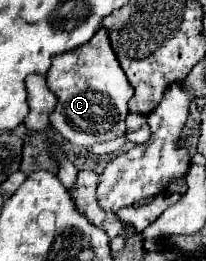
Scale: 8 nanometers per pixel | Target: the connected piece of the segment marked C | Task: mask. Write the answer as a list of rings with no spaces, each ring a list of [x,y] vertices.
[[[100,29],[92,41],[80,49],[56,55],[52,67],[46,73],[48,89],[58,97],[56,111],[52,113],[52,127],[74,145],[92,147],[102,141],[112,141],[126,133],[124,119],[128,115],[128,101],[132,97],[132,85],[124,77],[116,53],[108,39],[108,29]]]

